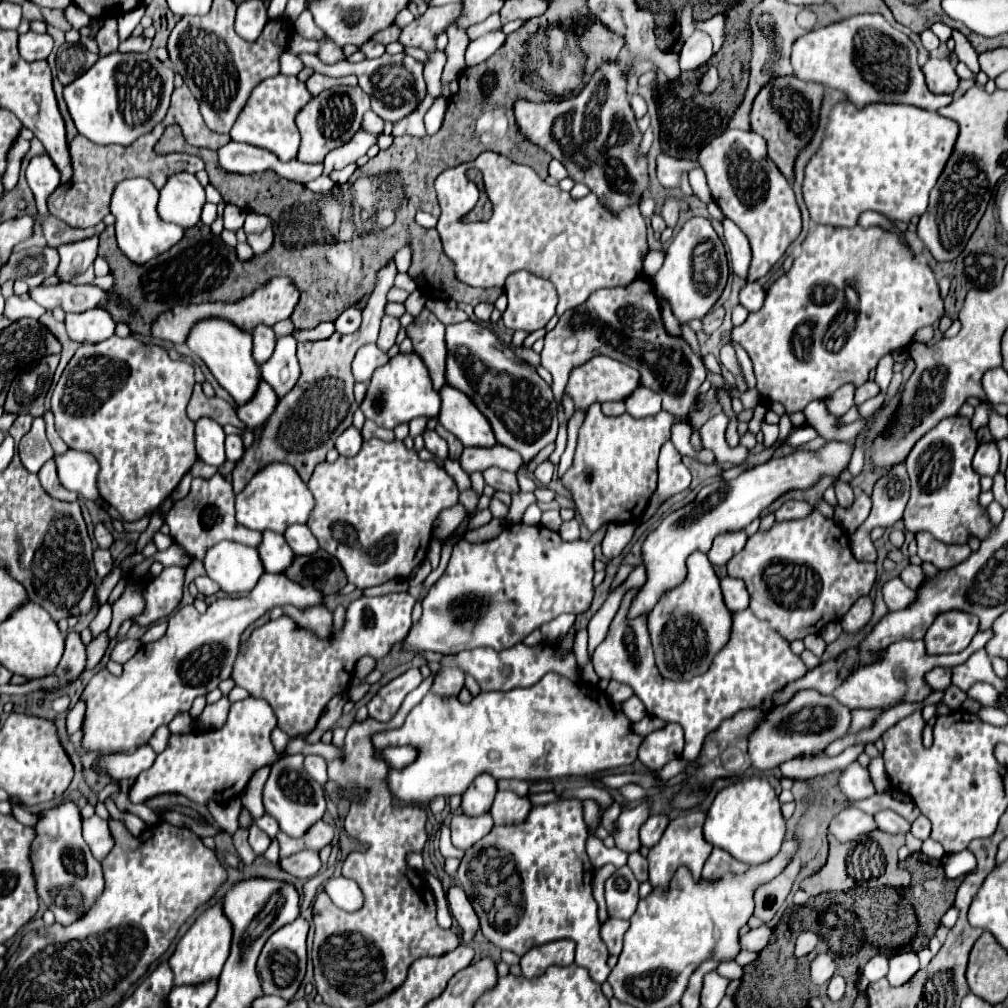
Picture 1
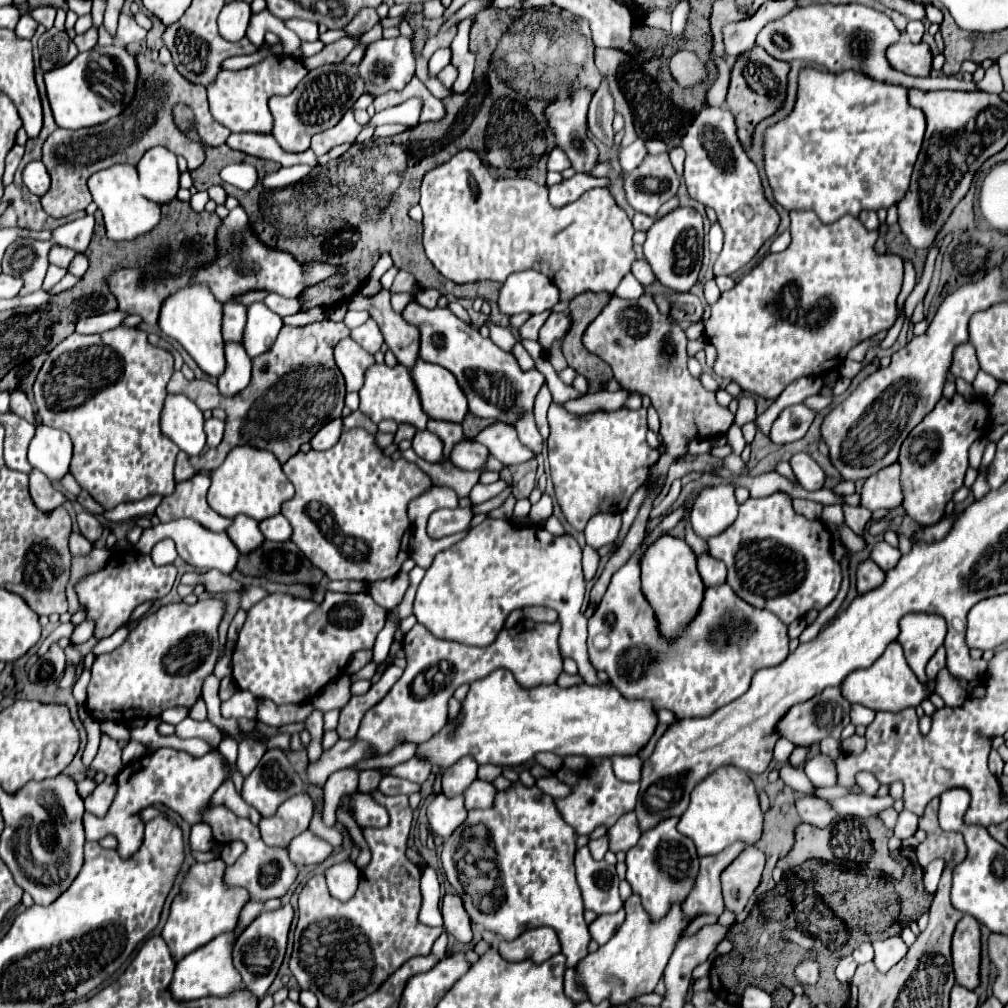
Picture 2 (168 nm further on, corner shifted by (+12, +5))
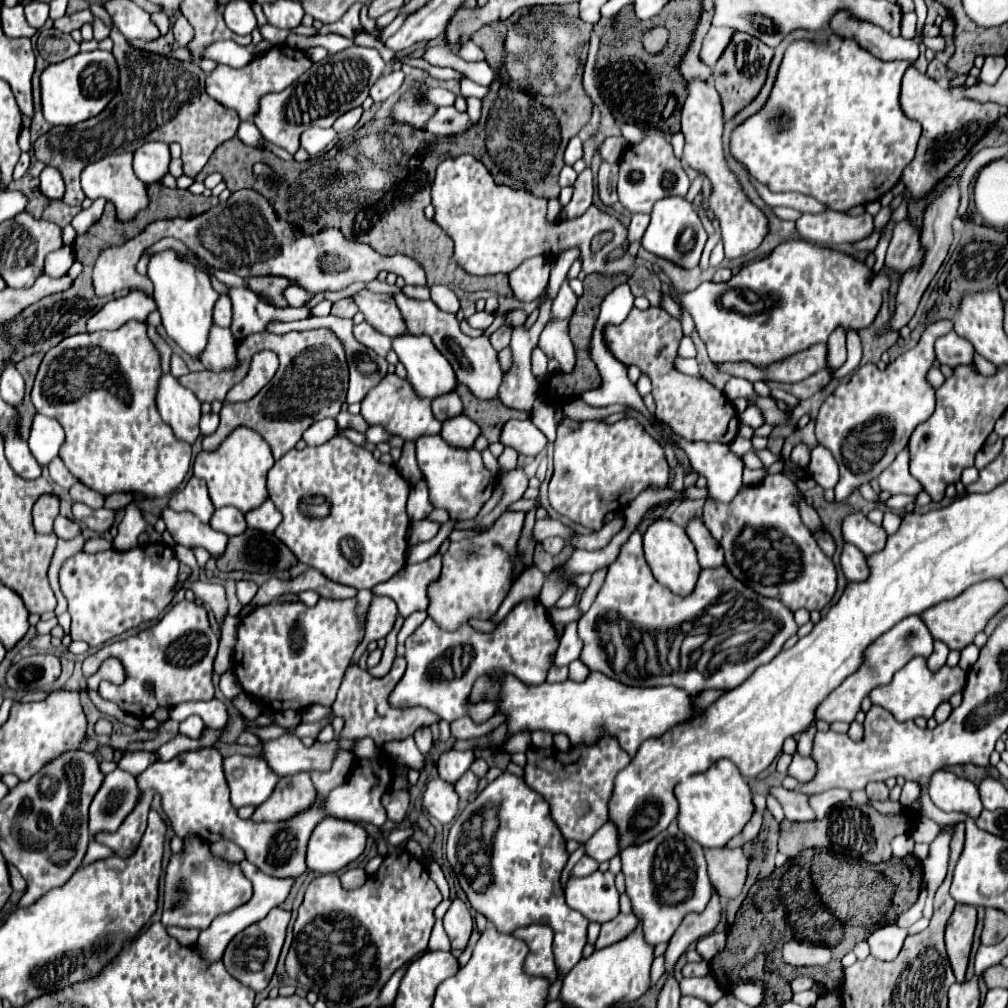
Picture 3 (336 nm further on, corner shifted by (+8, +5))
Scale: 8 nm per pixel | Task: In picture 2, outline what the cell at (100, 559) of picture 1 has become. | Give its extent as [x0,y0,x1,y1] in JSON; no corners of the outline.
[70,532,92,556]

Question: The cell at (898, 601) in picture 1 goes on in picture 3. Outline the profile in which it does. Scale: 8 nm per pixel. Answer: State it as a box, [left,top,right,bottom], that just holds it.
[840,542,868,582]

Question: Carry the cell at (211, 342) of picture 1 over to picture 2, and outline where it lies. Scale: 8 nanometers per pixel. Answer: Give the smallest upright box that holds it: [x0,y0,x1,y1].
[160,284,226,378]

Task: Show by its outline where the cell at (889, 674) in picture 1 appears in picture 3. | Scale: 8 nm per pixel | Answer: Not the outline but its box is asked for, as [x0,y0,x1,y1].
[868,656,966,722]

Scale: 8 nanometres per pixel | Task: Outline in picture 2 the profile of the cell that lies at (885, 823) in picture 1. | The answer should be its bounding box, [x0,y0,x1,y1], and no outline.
[832,796,894,818]

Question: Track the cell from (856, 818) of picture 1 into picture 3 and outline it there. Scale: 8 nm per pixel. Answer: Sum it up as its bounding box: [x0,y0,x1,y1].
[770,786,816,822]

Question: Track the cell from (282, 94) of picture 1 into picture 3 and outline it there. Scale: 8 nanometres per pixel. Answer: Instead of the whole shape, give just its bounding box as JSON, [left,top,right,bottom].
[208,46,312,120]

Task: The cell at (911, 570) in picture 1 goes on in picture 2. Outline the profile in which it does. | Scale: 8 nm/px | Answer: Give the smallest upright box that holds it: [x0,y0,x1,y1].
[872,542,900,572]

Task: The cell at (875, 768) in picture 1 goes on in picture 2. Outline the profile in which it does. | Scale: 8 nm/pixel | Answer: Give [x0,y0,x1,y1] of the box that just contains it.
[842,734,866,754]

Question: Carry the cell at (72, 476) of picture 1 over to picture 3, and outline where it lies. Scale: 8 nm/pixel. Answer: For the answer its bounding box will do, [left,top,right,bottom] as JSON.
[28,414,64,466]

